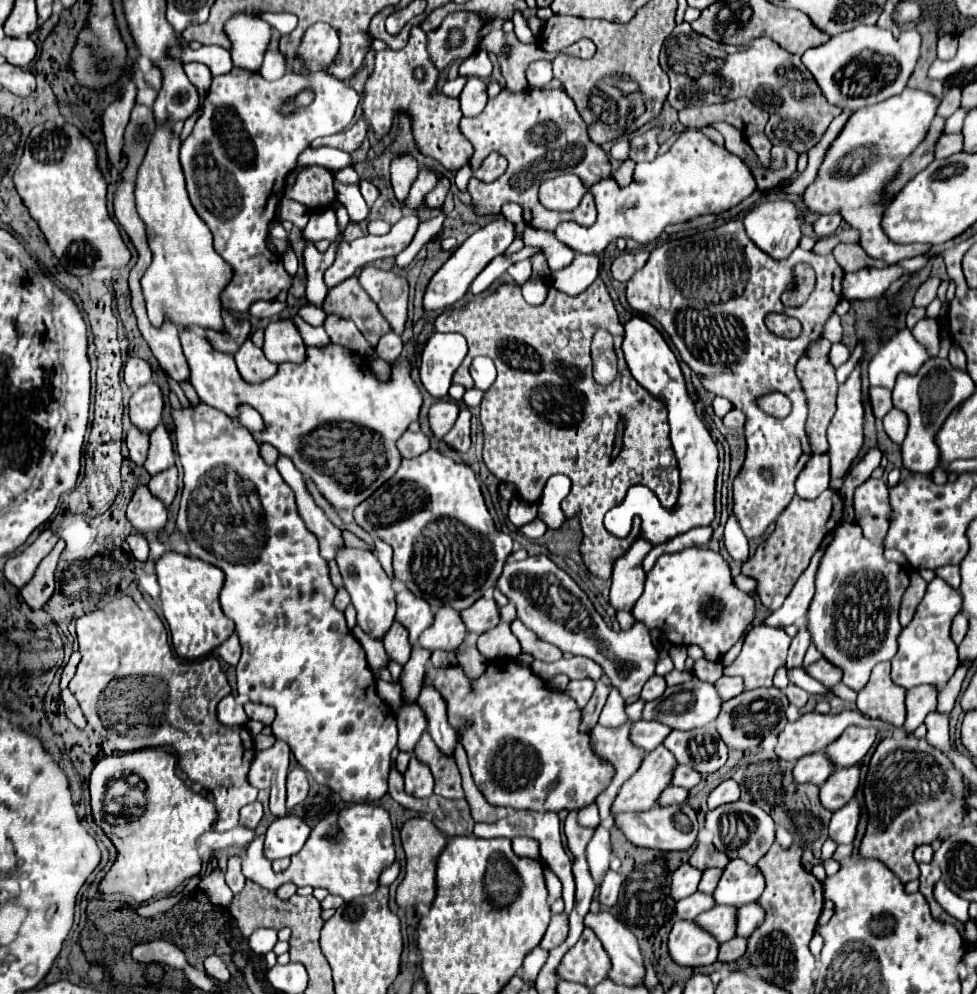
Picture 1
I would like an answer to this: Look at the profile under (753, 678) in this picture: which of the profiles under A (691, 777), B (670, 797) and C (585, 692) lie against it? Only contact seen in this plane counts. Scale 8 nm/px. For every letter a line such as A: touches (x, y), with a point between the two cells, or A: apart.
A: apart
B: apart
C: apart

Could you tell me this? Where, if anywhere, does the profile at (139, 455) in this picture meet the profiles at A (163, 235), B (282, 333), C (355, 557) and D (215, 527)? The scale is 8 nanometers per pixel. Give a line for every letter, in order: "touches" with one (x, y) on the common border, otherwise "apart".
A: apart
B: apart
C: apart
D: apart

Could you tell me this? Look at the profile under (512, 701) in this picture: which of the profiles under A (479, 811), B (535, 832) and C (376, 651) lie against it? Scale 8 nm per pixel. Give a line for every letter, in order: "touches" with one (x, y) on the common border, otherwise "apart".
A: touches (472, 776)
B: touches (534, 810)
C: apart

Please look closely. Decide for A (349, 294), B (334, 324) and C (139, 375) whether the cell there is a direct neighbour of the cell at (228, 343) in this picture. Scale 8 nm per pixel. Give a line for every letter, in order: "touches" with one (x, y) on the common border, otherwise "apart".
A: apart
B: apart
C: apart

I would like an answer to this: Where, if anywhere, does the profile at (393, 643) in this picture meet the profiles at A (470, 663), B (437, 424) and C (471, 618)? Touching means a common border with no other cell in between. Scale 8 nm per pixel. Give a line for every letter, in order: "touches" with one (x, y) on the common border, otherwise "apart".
A: apart
B: apart
C: apart

